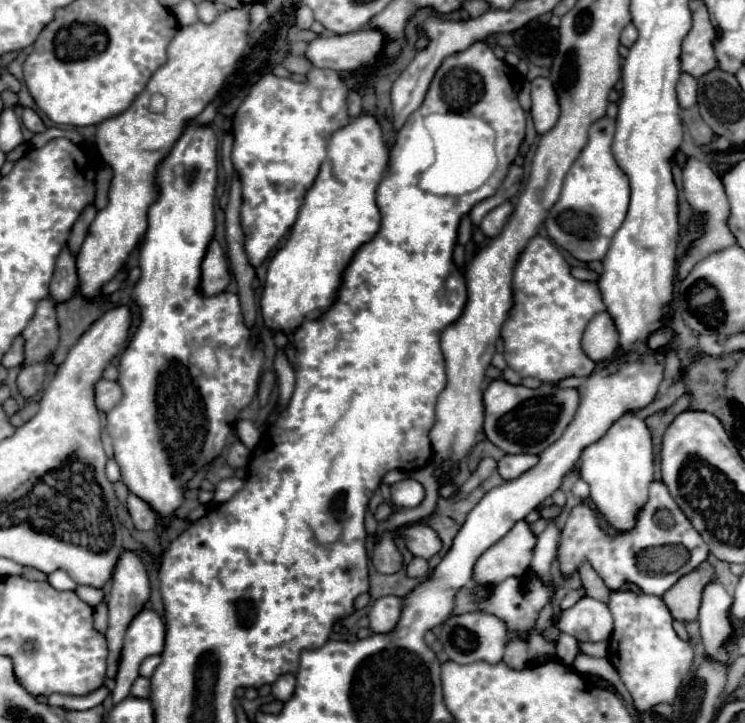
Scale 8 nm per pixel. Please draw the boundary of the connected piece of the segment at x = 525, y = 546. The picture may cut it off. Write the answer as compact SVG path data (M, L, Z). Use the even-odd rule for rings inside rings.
M524 520L516 522L512 530L490 546L474 564L474 582L478 586L496 586L506 578L514 576L518 580L528 572L536 538Z

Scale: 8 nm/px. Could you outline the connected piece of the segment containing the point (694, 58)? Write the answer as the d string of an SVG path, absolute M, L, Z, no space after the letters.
M698 2L698 8L692 8L692 30L682 42L682 54L680 54L682 72L700 78L704 72L716 68L716 58L712 48L714 40L716 40L716 30L710 24L708 10L702 2Z

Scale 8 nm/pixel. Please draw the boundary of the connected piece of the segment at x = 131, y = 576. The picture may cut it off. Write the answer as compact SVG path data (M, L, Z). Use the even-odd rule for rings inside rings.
M124 550L120 554L116 570L114 570L114 578L112 578L112 586L110 586L110 600L108 600L108 616L110 616L110 624L108 624L108 632L106 632L106 640L108 640L108 648L110 648L108 676L116 674L116 660L120 658L122 638L124 638L128 622L142 610L142 606L146 604L148 598L150 598L150 580L148 580L146 566L136 552Z

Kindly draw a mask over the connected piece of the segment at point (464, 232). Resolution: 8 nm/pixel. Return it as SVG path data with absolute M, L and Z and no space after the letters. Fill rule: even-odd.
M464 216L460 220L460 228L458 228L458 242L460 244L468 244L470 236L472 236L472 224L470 224L470 218Z

